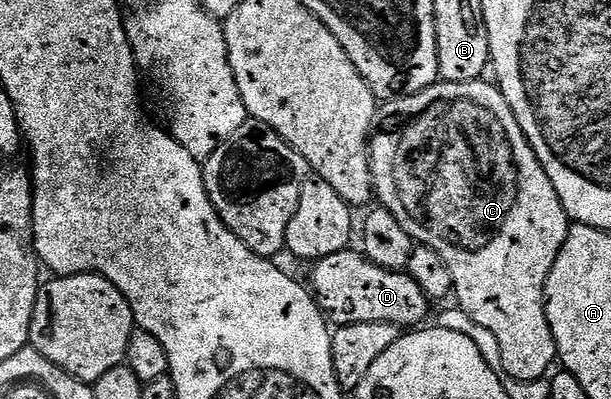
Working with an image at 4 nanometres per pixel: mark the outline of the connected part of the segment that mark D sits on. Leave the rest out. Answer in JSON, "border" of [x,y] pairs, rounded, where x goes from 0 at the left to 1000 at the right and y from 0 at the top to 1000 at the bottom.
{"border":[[[568,624],[543,634],[543,644],[530,644],[512,662],[514,682],[507,689],[506,727],[527,787],[548,822],[578,810],[601,810],[602,805],[628,805],[646,810],[655,825],[678,825],[696,812],[697,767],[700,752],[697,739],[681,714],[681,704],[664,679],[637,679],[622,664],[615,664],[607,649],[601,649],[586,624]]]}

